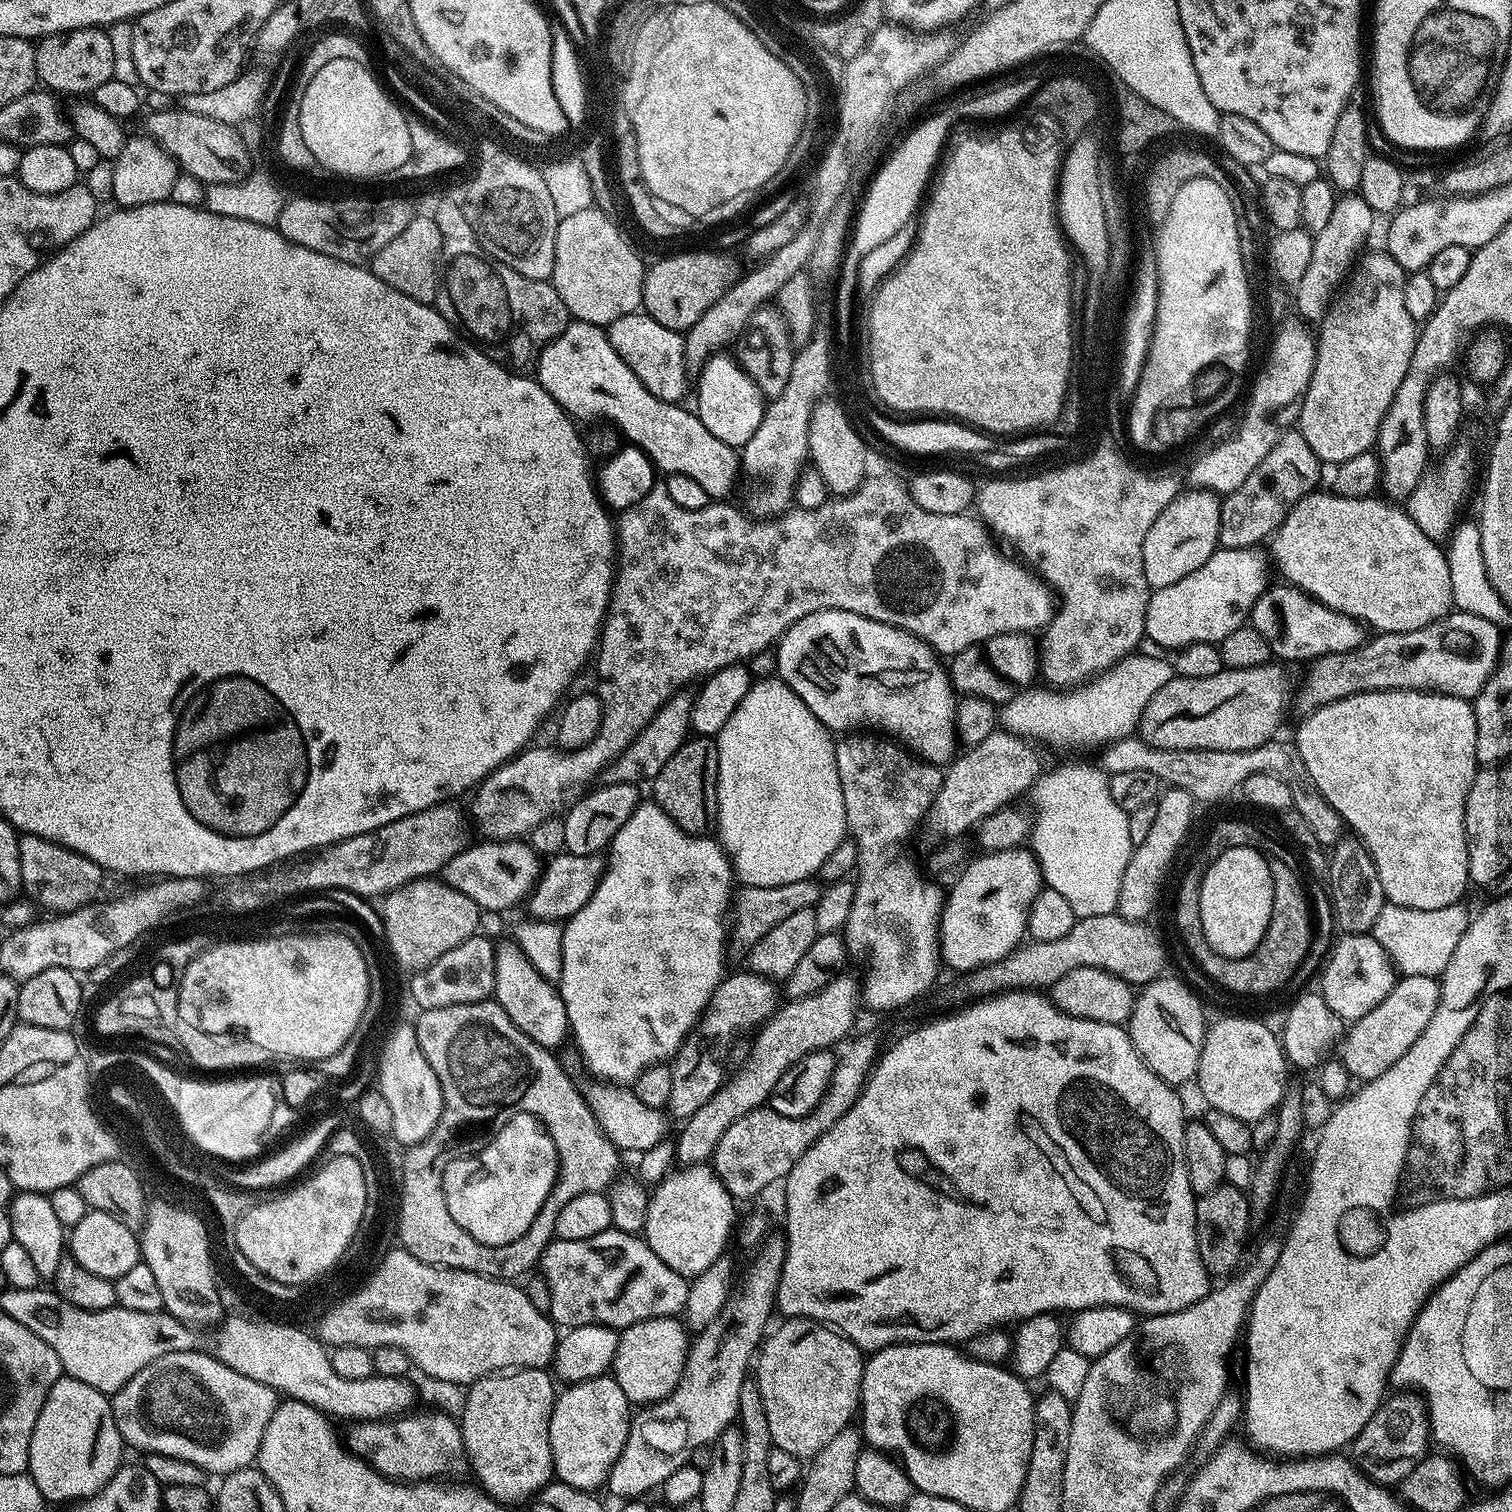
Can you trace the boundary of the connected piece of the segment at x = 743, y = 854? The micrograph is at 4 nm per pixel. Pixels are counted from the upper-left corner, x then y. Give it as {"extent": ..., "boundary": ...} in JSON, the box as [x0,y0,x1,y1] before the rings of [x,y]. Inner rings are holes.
{"extent":[715,678,848,888],"boundary":[[[773,678],[771,680],[756,680],[753,683],[746,698],[742,698],[742,702],[738,702],[734,714],[730,714],[730,722],[726,722],[726,726],[722,726],[715,741],[718,750],[718,786],[716,787],[718,814],[716,815],[715,831],[720,832],[718,843],[728,856],[729,862],[732,863],[735,879],[741,885],[749,888],[786,886],[786,882],[813,879],[819,873],[822,862],[826,862],[826,858],[830,858],[830,854],[834,854],[834,850],[838,850],[838,846],[844,841],[848,832],[848,819],[842,798],[842,786],[838,778],[833,733],[829,732],[825,724],[818,722],[818,718],[814,718],[810,706],[806,706],[806,702],[802,702],[802,698],[798,698],[798,694],[794,694],[794,690],[789,684],[785,684],[779,678]]]}

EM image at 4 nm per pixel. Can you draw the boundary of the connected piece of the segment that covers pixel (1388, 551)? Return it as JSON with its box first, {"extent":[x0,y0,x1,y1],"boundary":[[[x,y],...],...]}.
{"extent":[1270,490,1454,633],"boundary":[[[1317,490],[1310,493],[1309,496],[1304,496],[1288,511],[1288,517],[1281,522],[1280,527],[1276,529],[1271,537],[1270,544],[1276,547],[1276,560],[1274,556],[1275,567],[1276,564],[1280,567],[1280,572],[1284,575],[1281,577],[1291,584],[1293,588],[1307,592],[1309,596],[1312,596],[1318,602],[1322,602],[1342,614],[1352,616],[1367,625],[1369,629],[1376,628],[1372,630],[1377,633],[1422,630],[1422,626],[1430,626],[1430,622],[1438,622],[1443,616],[1447,616],[1449,612],[1453,611],[1454,605],[1452,603],[1452,591],[1450,590],[1448,557],[1445,549],[1437,541],[1431,540],[1429,536],[1422,534],[1422,530],[1418,530],[1418,526],[1412,521],[1412,517],[1408,515],[1403,507],[1397,506],[1384,498],[1376,499],[1375,495],[1367,496],[1366,498],[1342,498],[1328,490],[1325,490],[1325,492]]]}

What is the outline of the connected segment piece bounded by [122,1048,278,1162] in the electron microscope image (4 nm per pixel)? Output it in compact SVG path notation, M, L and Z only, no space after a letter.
M124 1048L122 1052L123 1057L126 1058L126 1062L137 1063L139 1066L142 1064L142 1067L139 1069L140 1071L143 1068L148 1070L148 1073L144 1075L144 1078L147 1076L154 1076L156 1078L156 1082L160 1084L160 1088L168 1094L168 1098L172 1100L172 1104L176 1106L176 1110L180 1112L180 1116L182 1116L182 1120L184 1120L184 1124L186 1124L186 1128L194 1134L194 1138L204 1146L204 1148L208 1148L208 1150L214 1150L214 1158L224 1161L224 1162L248 1162L251 1161L254 1157L257 1157L258 1152L258 1142L260 1142L260 1133L262 1133L265 1124L269 1123L269 1117L272 1111L278 1107L278 1094L275 1088L275 1079L273 1080L268 1076L252 1076L250 1078L240 1078L238 1080L222 1080L220 1082L206 1082L204 1080L196 1080L194 1078L183 1078L183 1076L176 1072L172 1067L164 1064L162 1061L154 1058L152 1055L142 1051L142 1050L131 1050L131 1048Z

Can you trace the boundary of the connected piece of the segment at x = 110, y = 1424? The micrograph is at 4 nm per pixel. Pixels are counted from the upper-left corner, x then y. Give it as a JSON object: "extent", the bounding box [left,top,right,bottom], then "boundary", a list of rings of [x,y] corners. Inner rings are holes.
{"extent":[27,1375,126,1504],"boundary":[[[61,1375],[46,1402],[42,1402],[42,1414],[34,1422],[34,1434],[30,1434],[30,1454],[27,1475],[42,1493],[45,1501],[64,1504],[67,1500],[78,1502],[92,1496],[122,1466],[120,1460],[126,1453],[124,1439],[114,1422],[111,1399],[105,1393],[78,1382],[73,1376]]]}

